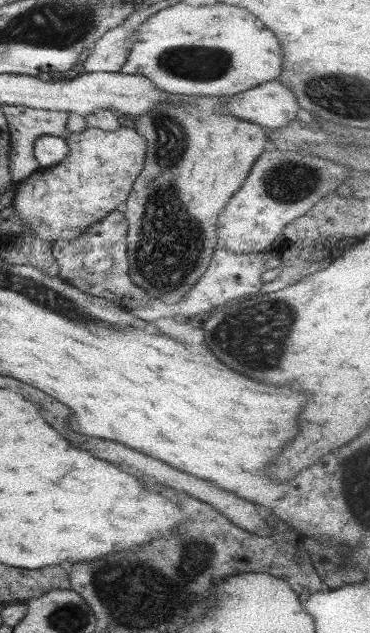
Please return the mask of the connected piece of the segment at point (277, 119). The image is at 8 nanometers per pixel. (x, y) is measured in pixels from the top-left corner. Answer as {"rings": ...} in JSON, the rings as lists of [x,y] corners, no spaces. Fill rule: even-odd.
{"rings":[[[279,79],[222,99],[222,110],[264,128],[280,128],[296,120],[295,96]]]}

